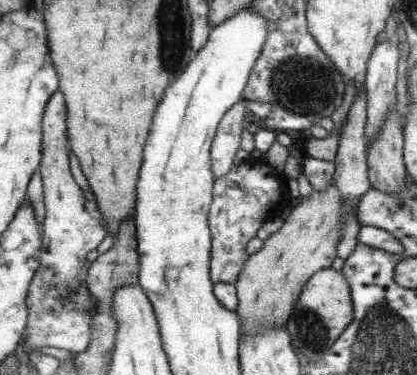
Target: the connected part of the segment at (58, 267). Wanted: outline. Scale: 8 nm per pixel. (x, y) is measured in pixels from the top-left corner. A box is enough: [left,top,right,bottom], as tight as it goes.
[22,92,107,353]

